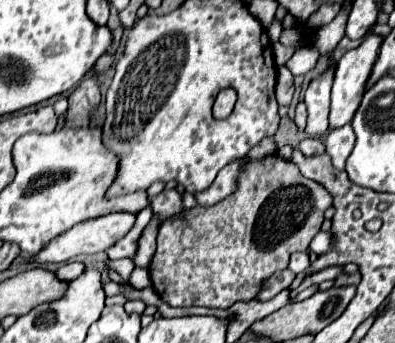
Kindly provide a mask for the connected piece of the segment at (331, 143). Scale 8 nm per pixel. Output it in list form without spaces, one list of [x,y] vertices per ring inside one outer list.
[[[346,124],[342,128],[334,128],[328,132],[328,136],[324,138],[324,144],[326,144],[326,154],[330,154],[332,158],[332,164],[338,168],[338,170],[344,170],[344,164],[348,160],[348,156],[352,154],[352,148],[354,148],[354,132],[352,132],[352,126]]]

